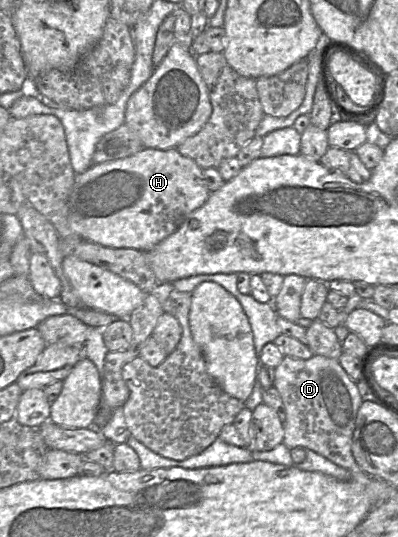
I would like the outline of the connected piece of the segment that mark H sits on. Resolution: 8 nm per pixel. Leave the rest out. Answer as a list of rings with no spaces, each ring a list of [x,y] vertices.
[[[143,148],[129,157],[93,164],[85,172],[75,175],[75,181],[67,199],[67,217],[73,232],[84,240],[110,248],[131,248],[140,251],[150,251],[173,234],[193,211],[203,206],[210,194],[203,178],[203,170],[192,159],[181,155],[176,148],[167,150]]]

